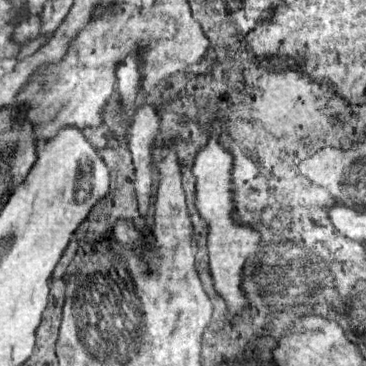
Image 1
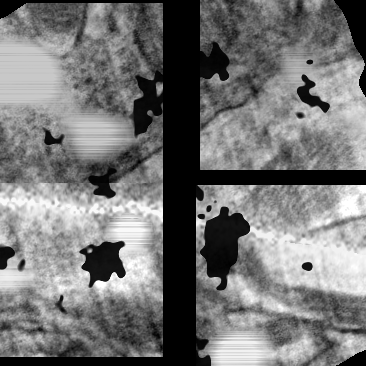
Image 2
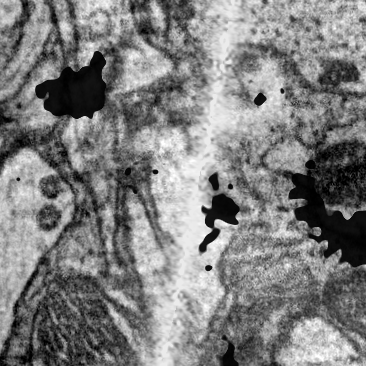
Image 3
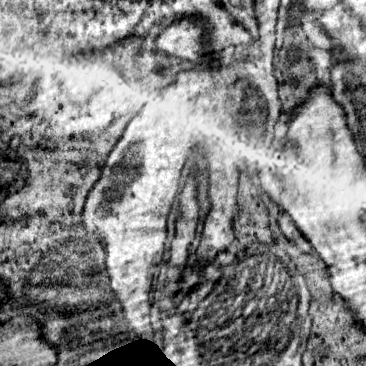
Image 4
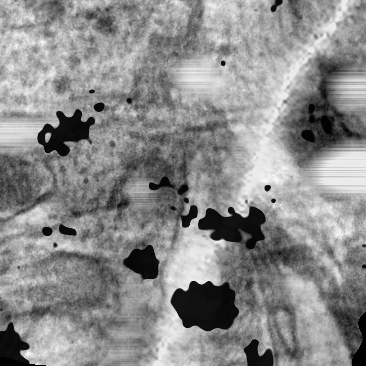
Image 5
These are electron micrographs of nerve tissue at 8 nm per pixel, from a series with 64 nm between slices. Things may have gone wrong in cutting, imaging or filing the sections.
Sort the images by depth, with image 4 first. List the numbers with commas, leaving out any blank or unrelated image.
4, 3, 1, 2, 5

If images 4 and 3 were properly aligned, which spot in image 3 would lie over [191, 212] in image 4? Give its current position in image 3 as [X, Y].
[142, 248]

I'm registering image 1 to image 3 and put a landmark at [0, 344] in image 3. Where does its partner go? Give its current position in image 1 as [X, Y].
[29, 314]

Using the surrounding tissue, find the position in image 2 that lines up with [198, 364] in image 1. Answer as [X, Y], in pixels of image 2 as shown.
[328, 61]

